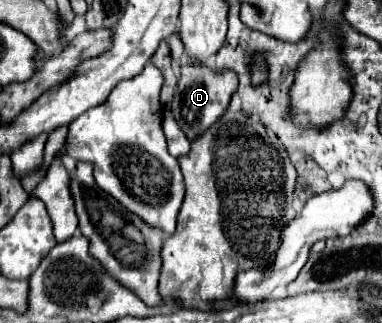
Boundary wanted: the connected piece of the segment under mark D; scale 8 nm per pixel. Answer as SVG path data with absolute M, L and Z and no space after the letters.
M188 62L182 64L180 74L182 78L174 94L172 116L178 122L180 130L188 136L188 140L194 142L196 138L200 138L200 134L204 134L204 130L208 130L208 126L212 126L212 122L216 122L216 118L220 118L220 114L224 114L224 110L230 104L232 94L238 88L238 78L232 70L226 70L220 74L202 64L188 64Z

